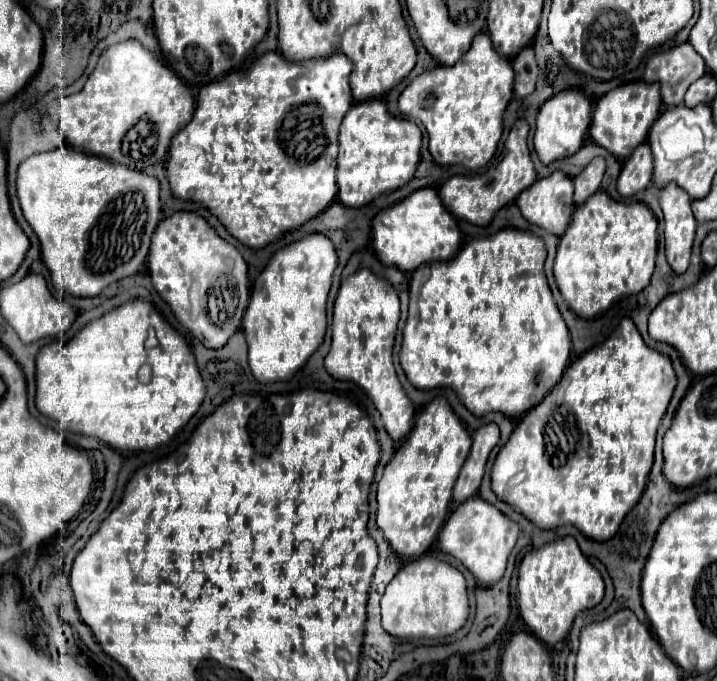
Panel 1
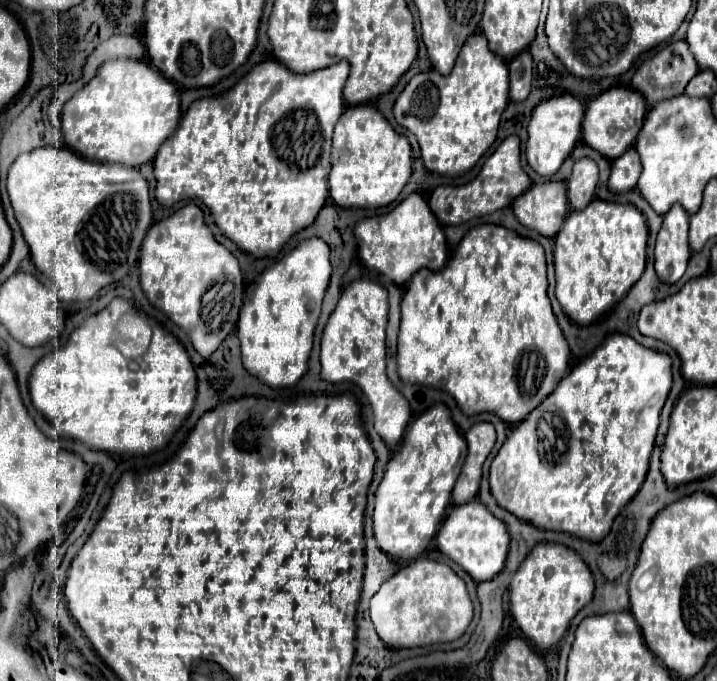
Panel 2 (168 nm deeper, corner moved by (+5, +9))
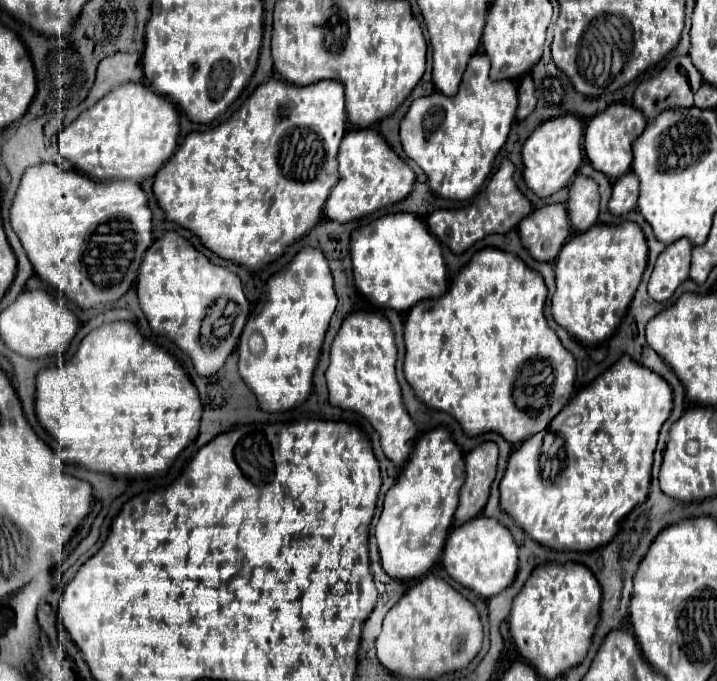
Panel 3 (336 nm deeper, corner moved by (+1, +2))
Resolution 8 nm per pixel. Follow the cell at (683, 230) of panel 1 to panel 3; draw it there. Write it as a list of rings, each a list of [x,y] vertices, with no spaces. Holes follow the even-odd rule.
[[[680,239],[676,241],[676,245],[668,245],[666,251],[658,257],[648,283],[648,295],[654,301],[670,299],[678,289],[678,285],[688,279],[690,253],[692,243]]]

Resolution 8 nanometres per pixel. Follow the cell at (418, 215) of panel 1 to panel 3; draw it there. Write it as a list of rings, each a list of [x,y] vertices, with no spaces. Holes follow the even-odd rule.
[[[396,213],[396,215],[384,215],[378,221],[366,225],[364,229],[358,229],[352,233],[352,271],[354,271],[354,287],[370,301],[372,307],[378,311],[398,311],[406,313],[416,303],[424,299],[438,299],[448,291],[448,277],[446,277],[446,265],[442,259],[442,247],[432,237],[424,225],[424,221],[412,213]]]

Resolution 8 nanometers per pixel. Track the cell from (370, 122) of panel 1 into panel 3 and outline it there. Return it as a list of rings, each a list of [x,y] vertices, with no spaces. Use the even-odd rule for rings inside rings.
[[[376,129],[348,131],[344,135],[338,153],[338,173],[340,179],[324,205],[324,215],[338,223],[350,223],[372,215],[378,209],[400,203],[410,195],[416,181],[414,171],[390,149],[390,145]]]

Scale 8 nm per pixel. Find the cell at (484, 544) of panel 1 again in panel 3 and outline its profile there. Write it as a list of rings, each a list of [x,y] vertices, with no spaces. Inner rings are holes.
[[[480,515],[476,521],[468,521],[468,525],[460,525],[448,535],[442,563],[456,583],[472,589],[482,599],[492,599],[514,581],[518,571],[518,547],[504,525]]]

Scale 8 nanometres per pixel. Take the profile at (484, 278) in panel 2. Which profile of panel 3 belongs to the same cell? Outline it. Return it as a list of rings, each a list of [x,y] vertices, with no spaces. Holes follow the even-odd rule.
[[[490,247],[478,251],[446,295],[422,301],[406,315],[404,375],[414,395],[426,407],[450,413],[468,437],[494,431],[508,443],[520,445],[540,429],[546,429],[574,393],[576,361],[548,327],[544,301],[546,285],[540,273],[528,269],[512,253]]]

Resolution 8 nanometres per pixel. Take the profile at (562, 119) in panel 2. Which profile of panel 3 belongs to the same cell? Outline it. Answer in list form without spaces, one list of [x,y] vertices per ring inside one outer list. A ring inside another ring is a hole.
[[[572,115],[556,117],[552,121],[538,125],[538,129],[526,139],[522,147],[522,177],[530,191],[534,191],[538,197],[550,197],[574,179],[582,163],[582,135],[582,121]]]

